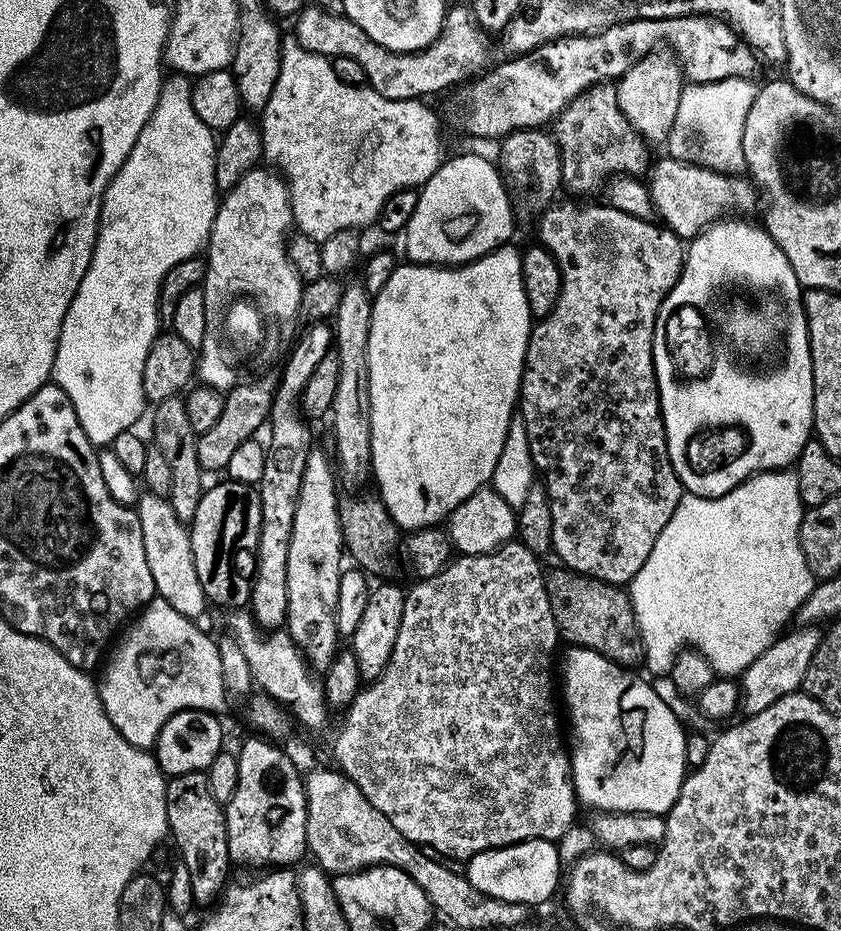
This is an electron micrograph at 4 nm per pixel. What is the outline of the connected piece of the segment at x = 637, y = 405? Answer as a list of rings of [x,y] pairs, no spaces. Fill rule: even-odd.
[[[557,199],[543,209],[538,216],[538,221],[540,220],[539,243],[548,248],[550,254],[554,254],[558,262],[558,270],[562,274],[562,294],[558,294],[558,302],[554,310],[550,310],[548,316],[537,319],[532,325],[524,359],[524,373],[520,379],[518,414],[525,423],[533,466],[544,489],[548,492],[550,522],[552,523],[552,552],[560,559],[557,561],[571,572],[580,573],[581,576],[590,576],[593,580],[601,580],[607,584],[628,586],[638,574],[638,570],[646,566],[646,558],[650,558],[650,550],[654,550],[654,542],[658,542],[658,534],[662,534],[666,522],[670,522],[680,501],[676,497],[676,487],[681,482],[672,468],[668,453],[668,439],[664,429],[664,415],[660,409],[660,387],[656,381],[652,343],[658,310],[666,294],[670,294],[670,290],[678,282],[680,271],[684,269],[686,244],[669,228],[652,220],[643,220],[626,214],[622,210],[613,208],[607,202],[579,204],[576,201],[579,199],[568,199],[572,200]]]

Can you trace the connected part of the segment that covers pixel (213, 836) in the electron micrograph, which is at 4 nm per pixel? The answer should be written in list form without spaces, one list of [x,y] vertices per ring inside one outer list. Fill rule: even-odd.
[[[207,771],[178,774],[167,781],[166,806],[170,840],[180,851],[179,863],[190,870],[190,890],[194,890],[196,904],[215,905],[230,883],[228,868],[228,835],[224,805],[210,794]]]

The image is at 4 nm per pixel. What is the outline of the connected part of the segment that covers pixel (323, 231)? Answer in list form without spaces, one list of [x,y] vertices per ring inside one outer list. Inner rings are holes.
[[[285,33],[280,40],[282,50],[282,66],[279,67],[278,82],[270,96],[269,102],[261,111],[260,125],[263,134],[263,157],[275,169],[281,172],[285,180],[288,181],[289,192],[291,194],[291,212],[293,225],[308,238],[320,243],[325,242],[333,234],[338,234],[339,230],[351,228],[362,230],[364,226],[372,225],[379,219],[382,206],[391,194],[400,189],[423,187],[430,177],[437,172],[444,161],[442,154],[442,142],[440,140],[440,124],[435,112],[426,104],[423,99],[390,99],[384,98],[382,94],[371,88],[369,85],[353,85],[342,82],[332,68],[331,59],[322,55],[314,54],[313,51],[306,50],[297,42],[295,33]]]

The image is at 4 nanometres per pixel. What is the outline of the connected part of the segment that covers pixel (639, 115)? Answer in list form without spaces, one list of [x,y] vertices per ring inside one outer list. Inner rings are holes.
[[[657,50],[649,52],[647,56],[643,56],[634,66],[630,66],[630,70],[626,70],[626,74],[615,81],[616,97],[618,98],[618,106],[622,110],[622,114],[630,122],[630,126],[640,136],[648,141],[649,145],[656,146],[669,139],[672,135],[672,127],[676,121],[678,114],[678,102],[682,98],[686,87],[686,77],[682,71],[681,65],[678,63],[675,55],[669,54],[667,51]]]

